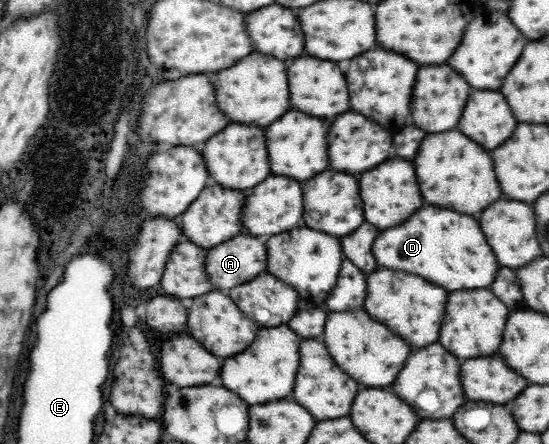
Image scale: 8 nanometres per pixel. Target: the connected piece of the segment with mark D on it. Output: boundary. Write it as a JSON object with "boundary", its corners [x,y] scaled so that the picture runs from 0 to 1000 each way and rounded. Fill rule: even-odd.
{"boundary":[[[769,466],[740,502],[725,511],[710,511],[703,520],[690,520],[692,529],[678,547],[678,572],[692,604],[740,610],[772,624],[798,646],[816,655],[831,651],[871,651],[889,646],[900,633],[900,615],[907,615],[907,588],[893,565],[885,534],[867,493],[856,484],[838,484],[816,471],[798,466]],[[805,543],[805,547],[801,547]],[[801,561],[820,561],[805,565]],[[834,561],[838,565],[834,565]]]}

